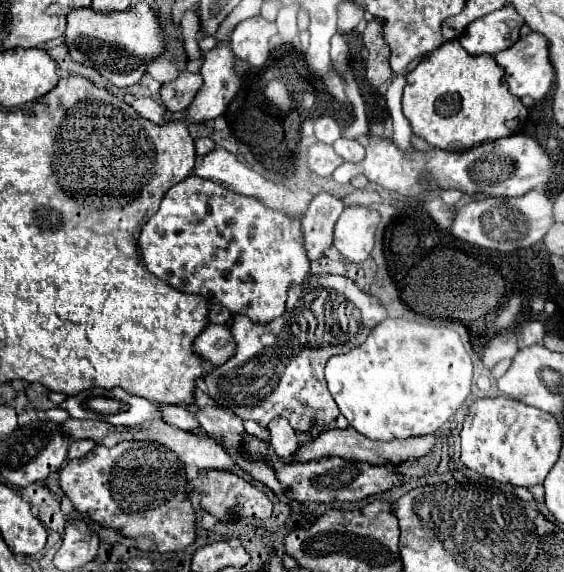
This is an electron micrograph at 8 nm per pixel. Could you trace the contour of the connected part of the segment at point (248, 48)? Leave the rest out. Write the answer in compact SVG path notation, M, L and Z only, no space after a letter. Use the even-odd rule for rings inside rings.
M263 17L247 19L241 23L241 41L233 43L233 51L251 67L263 67L269 57L269 39L275 33L275 23L269 23Z

